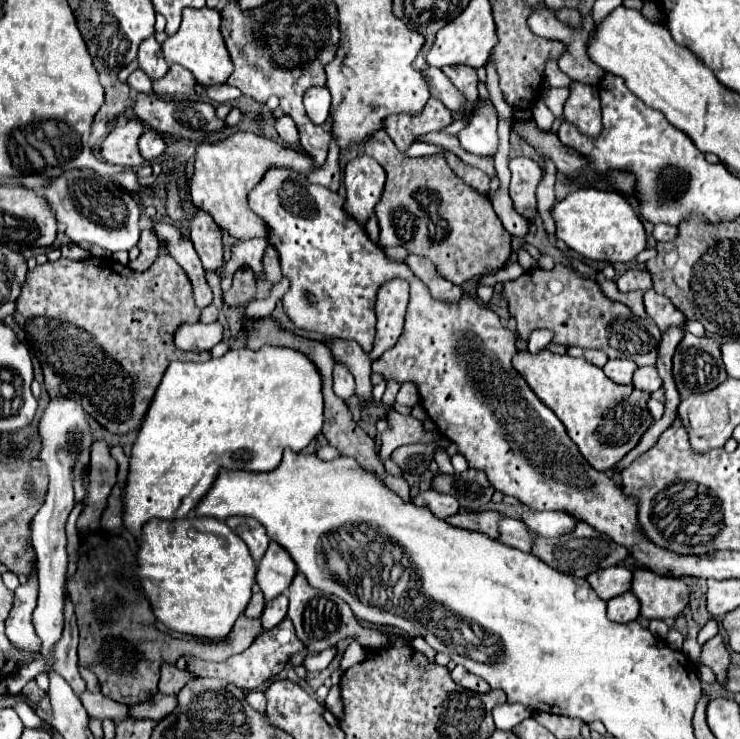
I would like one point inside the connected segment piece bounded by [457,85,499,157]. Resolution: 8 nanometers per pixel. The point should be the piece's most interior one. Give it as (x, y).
(480, 138)

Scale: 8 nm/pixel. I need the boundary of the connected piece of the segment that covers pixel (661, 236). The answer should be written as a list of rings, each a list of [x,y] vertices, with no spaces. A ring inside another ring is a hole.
[[[655,225],[653,237],[655,241],[671,241],[677,235],[677,227],[665,227],[665,225]]]

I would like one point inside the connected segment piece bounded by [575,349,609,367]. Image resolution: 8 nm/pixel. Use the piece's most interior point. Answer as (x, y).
(595, 356)

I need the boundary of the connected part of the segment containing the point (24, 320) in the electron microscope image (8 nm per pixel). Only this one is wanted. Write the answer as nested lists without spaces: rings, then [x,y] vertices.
[[[169,255],[157,257],[153,267],[145,273],[137,273],[113,259],[91,257],[85,261],[69,261],[61,257],[55,263],[47,261],[27,271],[27,279],[17,299],[15,321],[27,333],[27,341],[43,367],[49,397],[65,395],[79,401],[85,413],[101,427],[109,433],[123,435],[139,429],[155,389],[173,361],[205,363],[211,359],[207,351],[185,353],[173,345],[173,333],[177,327],[199,321],[199,313],[187,275]]]

